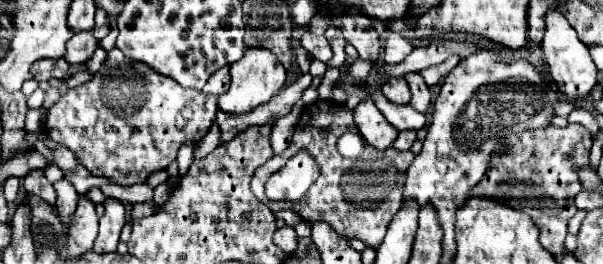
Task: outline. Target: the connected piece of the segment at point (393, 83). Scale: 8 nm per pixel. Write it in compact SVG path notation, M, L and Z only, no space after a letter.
M389 78L381 86L381 92L385 94L385 98L389 102L395 102L395 104L409 104L409 100L411 100L411 92L409 92L405 78Z

